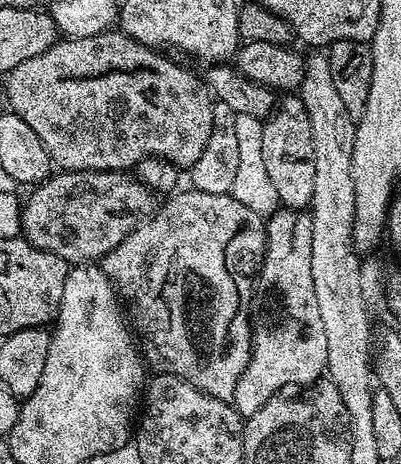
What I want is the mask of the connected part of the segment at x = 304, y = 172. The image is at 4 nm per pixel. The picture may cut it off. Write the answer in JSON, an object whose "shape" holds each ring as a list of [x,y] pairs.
{"shape":[[[287,93],[275,104],[275,110],[267,116],[261,133],[261,154],[265,161],[265,169],[269,173],[269,181],[273,181],[273,189],[277,189],[280,204],[287,209],[310,208],[313,197],[313,129],[309,129],[309,113],[305,113],[305,105],[298,94]]]}

